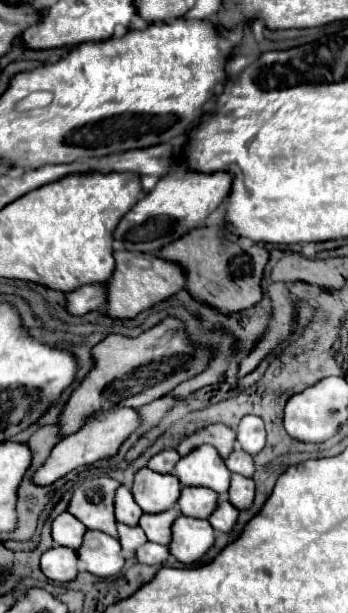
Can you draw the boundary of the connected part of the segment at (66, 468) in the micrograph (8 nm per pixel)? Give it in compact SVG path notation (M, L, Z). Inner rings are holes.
M111 409L111 411L97 411L97 415L93 415L93 419L85 419L83 427L69 435L69 437L63 437L49 453L49 457L45 459L45 463L33 473L33 483L35 485L51 485L53 481L57 481L59 477L63 477L65 473L77 469L79 465L89 465L89 463L95 463L103 457L111 457L117 453L119 445L123 443L123 439L127 435L131 435L139 425L139 415L135 409Z

